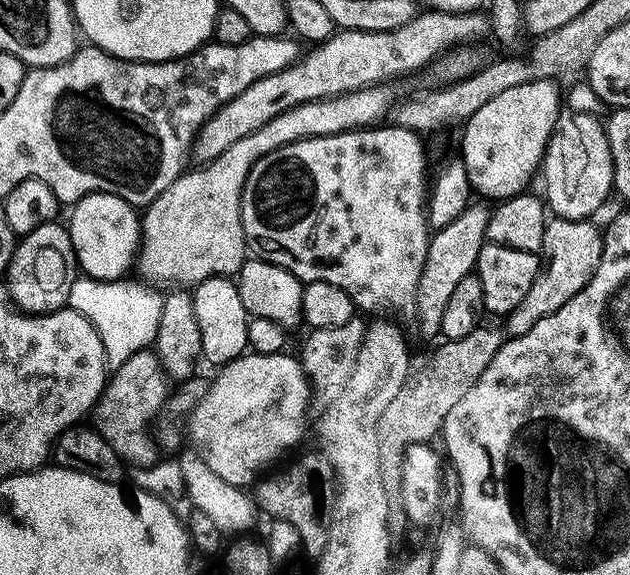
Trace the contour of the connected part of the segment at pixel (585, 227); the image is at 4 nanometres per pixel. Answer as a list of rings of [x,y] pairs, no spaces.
[[[551,218],[546,221],[541,248],[547,251],[547,258],[545,254],[541,267],[534,273],[525,298],[521,298],[521,302],[512,312],[506,313],[507,328],[505,327],[505,332],[508,337],[520,336],[533,330],[533,326],[537,326],[537,322],[541,322],[541,318],[545,318],[556,312],[561,306],[565,306],[565,302],[569,302],[569,298],[573,298],[591,281],[603,249],[603,237],[600,229],[598,227],[595,229],[591,224],[593,223],[590,219]]]

